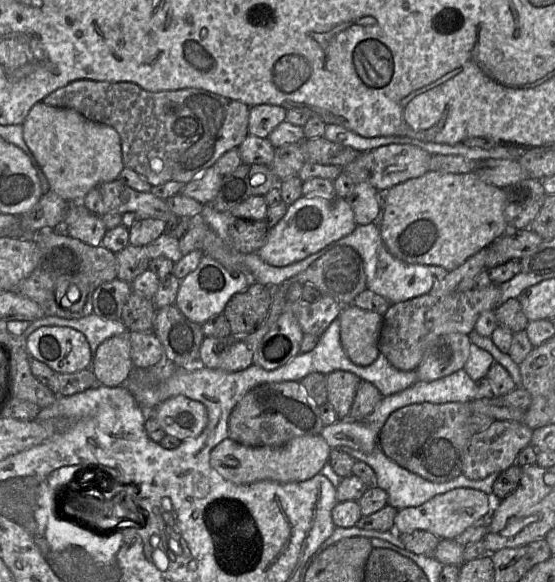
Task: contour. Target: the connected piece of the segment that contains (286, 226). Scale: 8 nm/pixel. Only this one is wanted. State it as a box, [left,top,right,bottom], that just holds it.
[256,196,357,267]

